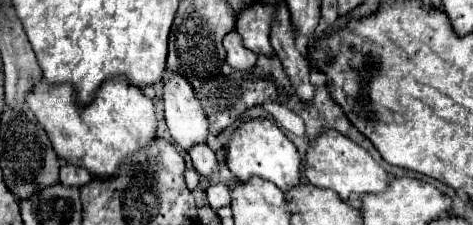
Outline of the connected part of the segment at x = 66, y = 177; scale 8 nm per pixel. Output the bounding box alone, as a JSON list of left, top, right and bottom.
[60,163,92,187]

